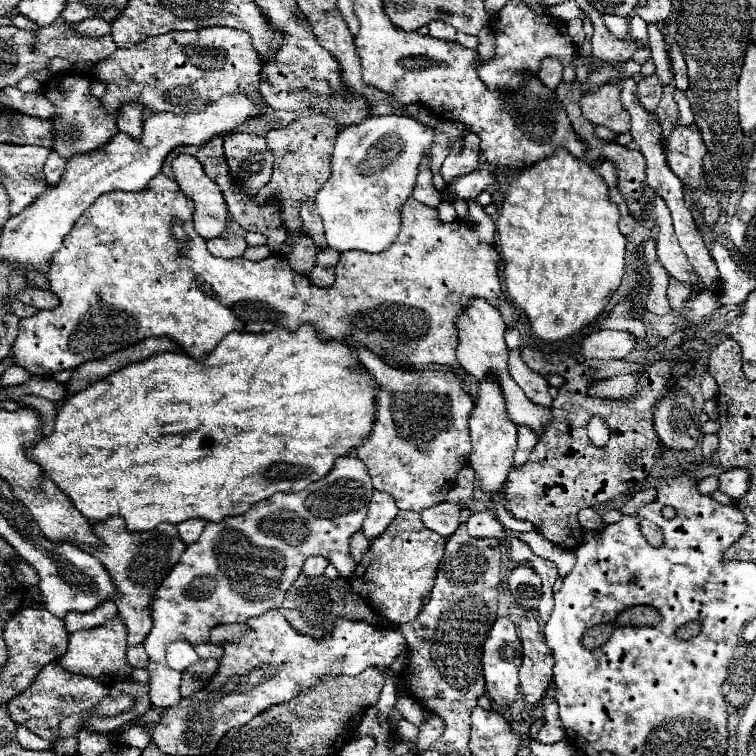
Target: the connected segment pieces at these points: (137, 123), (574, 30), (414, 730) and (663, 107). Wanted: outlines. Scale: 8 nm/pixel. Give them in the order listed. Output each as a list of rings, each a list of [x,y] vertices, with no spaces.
[[[141,102],[125,104],[117,114],[117,128],[133,138],[139,138],[143,126],[143,110],[145,106]]]
[[[573,18],[571,22],[567,22],[567,26],[569,26],[569,36],[571,36],[571,40],[573,40],[575,44],[581,42],[584,37],[583,22],[581,18]]]
[[[401,720],[399,722],[399,728],[397,728],[397,734],[403,742],[409,742],[409,740],[415,740],[417,734],[419,734],[419,728],[407,720]]]
[[[665,84],[663,96],[655,108],[655,114],[659,116],[663,128],[663,138],[669,138],[671,130],[679,124],[679,110],[677,110],[677,102],[673,100],[673,94],[675,94],[675,84]]]

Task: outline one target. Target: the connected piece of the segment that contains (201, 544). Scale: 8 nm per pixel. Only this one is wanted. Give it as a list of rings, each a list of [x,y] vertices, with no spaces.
[[[357,456],[339,458],[333,470],[307,486],[301,492],[291,494],[275,494],[267,500],[253,504],[245,514],[225,518],[221,522],[207,522],[201,538],[187,546],[181,560],[175,564],[167,580],[155,592],[155,600],[151,602],[153,610],[153,628],[145,638],[145,650],[149,656],[149,674],[151,674],[151,702],[157,708],[169,708],[179,704],[181,700],[180,684],[182,674],[167,668],[165,662],[165,648],[169,642],[185,640],[185,642],[209,642],[209,630],[217,624],[227,622],[245,622],[251,616],[261,616],[271,608],[279,608],[287,588],[297,580],[303,562],[309,556],[327,556],[329,562],[337,568],[339,576],[349,576],[355,570],[355,562],[347,556],[349,552],[349,538],[361,530],[361,524],[367,516],[367,506],[371,502],[373,488],[371,478],[367,476],[365,464]]]

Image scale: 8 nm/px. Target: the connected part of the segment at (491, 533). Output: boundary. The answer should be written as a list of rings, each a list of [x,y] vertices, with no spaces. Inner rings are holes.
[[[487,510],[473,512],[467,526],[469,526],[469,536],[475,536],[475,538],[504,538],[505,528]]]

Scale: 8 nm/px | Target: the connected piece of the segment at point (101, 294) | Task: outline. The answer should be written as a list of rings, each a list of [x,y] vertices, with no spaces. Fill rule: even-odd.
[[[159,174],[159,176],[155,176],[155,178],[153,178],[153,180],[151,180],[151,184],[149,184],[149,186],[147,186],[147,188],[145,188],[145,190],[141,190],[141,192],[119,192],[119,190],[115,190],[115,192],[107,192],[107,194],[103,194],[103,196],[99,196],[99,200],[95,200],[95,204],[91,204],[91,208],[87,208],[87,212],[83,212],[83,216],[81,216],[81,218],[79,218],[79,220],[77,220],[77,222],[75,222],[75,228],[73,228],[73,230],[71,230],[71,232],[69,232],[69,234],[67,234],[67,236],[65,236],[65,240],[63,240],[63,246],[61,246],[61,248],[59,248],[59,250],[57,250],[57,252],[55,252],[55,256],[53,256],[53,258],[51,258],[51,272],[47,272],[47,278],[49,278],[49,284],[51,284],[51,292],[53,292],[53,294],[57,294],[57,296],[59,296],[59,306],[57,306],[57,308],[53,308],[53,310],[39,310],[39,312],[37,312],[37,314],[33,314],[33,316],[29,316],[29,318],[21,318],[21,320],[19,320],[19,334],[17,334],[17,338],[15,338],[15,344],[13,344],[13,354],[15,354],[15,364],[17,364],[17,366],[21,366],[21,368],[25,368],[25,370],[27,370],[27,372],[29,372],[29,374],[31,374],[31,376],[53,376],[53,374],[57,374],[57,372],[63,372],[63,370],[73,370],[73,368],[77,368],[77,366],[81,366],[81,364],[85,364],[85,362],[89,362],[89,360],[97,360],[97,358],[99,358],[99,356],[105,356],[105,354],[111,354],[111,352],[115,352],[115,350],[123,350],[123,348],[127,348],[127,346],[131,346],[131,344],[137,344],[137,342],[139,342],[139,340],[145,340],[145,338],[151,338],[151,336],[167,336],[167,338],[171,338],[171,340],[175,340],[175,342],[177,342],[177,344],[179,344],[179,346],[181,346],[181,350],[183,350],[183,352],[187,352],[187,354],[189,354],[189,356],[193,356],[193,358],[197,358],[197,360],[203,360],[203,358],[205,358],[205,356],[207,356],[207,354],[209,354],[209,352],[211,352],[211,350],[213,350],[213,348],[215,348],[215,346],[217,346],[217,342],[219,342],[219,340],[223,340],[223,336],[225,336],[225,334],[229,334],[229,332],[233,332],[233,330],[237,330],[237,332],[271,332],[271,330],[273,330],[273,328],[275,328],[275,326],[285,326],[285,328],[287,328],[287,330],[295,330],[295,328],[297,328],[297,326],[299,326],[299,324],[303,324],[303,322],[313,322],[313,324],[315,324],[315,326],[317,326],[317,330],[319,330],[319,332],[321,332],[321,334],[323,334],[323,336],[325,336],[325,338],[337,338],[337,340],[345,340],[345,338],[349,338],[349,336],[353,336],[353,338],[355,338],[355,342],[357,342],[357,344],[363,344],[363,346],[367,346],[367,348],[371,348],[371,350],[373,350],[373,352],[375,352],[375,354],[377,354],[377,356],[381,356],[381,354],[389,354],[389,356],[393,356],[393,358],[395,358],[395,360],[397,360],[397,362],[401,362],[401,364],[407,364],[407,366],[409,366],[409,365],[412,365],[412,366],[413,366],[413,365],[414,365],[414,366],[413,366],[413,368],[419,368],[419,367],[422,367],[422,366],[424,366],[424,367],[426,367],[426,366],[429,366],[429,364],[441,364],[441,366],[449,366],[449,368],[453,368],[453,370],[459,370],[459,364],[461,364],[461,366],[463,366],[463,368],[465,368],[465,372],[467,372],[467,374],[471,374],[471,376],[473,376],[473,378],[477,378],[477,380],[483,380],[483,378],[485,378],[485,376],[487,376],[487,374],[493,374],[493,376],[495,376],[495,378],[497,378],[497,380],[499,380],[499,384],[501,384],[501,388],[503,388],[503,392],[505,392],[505,402],[507,402],[507,412],[509,412],[509,418],[511,418],[511,422],[515,422],[515,424],[519,424],[519,426],[521,426],[521,424],[525,424],[525,426],[529,426],[529,428],[533,428],[533,432],[537,432],[537,434],[543,434],[543,430],[545,430],[545,426],[547,426],[547,424],[549,424],[549,422],[551,422],[551,414],[549,414],[549,408],[543,408],[543,406],[537,406],[537,404],[533,404],[533,402],[531,402],[531,400],[529,400],[529,398],[527,398],[527,396],[525,396],[525,392],[523,392],[523,390],[521,390],[521,388],[519,388],[519,386],[517,386],[517,384],[515,384],[515,380],[513,380],[513,378],[511,378],[511,376],[509,376],[509,372],[507,372],[507,358],[509,358],[509,348],[507,348],[507,344],[505,344],[505,340],[503,340],[503,332],[505,332],[505,328],[507,328],[507,326],[505,326],[505,322],[503,322],[503,318],[502,318],[502,316],[501,316],[501,314],[499,314],[499,310],[497,310],[497,308],[503,308],[503,306],[505,306],[505,304],[509,304],[509,300],[507,300],[507,296],[505,296],[505,294],[503,294],[503,290],[501,290],[501,282],[499,282],[499,272],[497,272],[497,270],[499,270],[499,254],[497,254],[497,252],[495,252],[495,248],[493,248],[493,238],[495,238],[495,224],[493,224],[493,220],[491,220],[491,216],[487,216],[487,214],[485,214],[485,212],[483,212],[483,208],[479,208],[479,206],[475,206],[475,204],[471,204],[471,208],[469,208],[469,212],[471,212],[471,216],[473,216],[473,220],[475,220],[475,224],[473,224],[473,226],[471,226],[471,228],[469,228],[469,226],[467,226],[467,224],[465,224],[465,222],[461,222],[461,220],[455,220],[455,222],[451,222],[451,224],[441,224],[441,222],[439,222],[439,220],[437,220],[437,210],[435,210],[435,208],[427,208],[427,206],[421,206],[421,204],[419,204],[419,202],[417,202],[417,200],[415,200],[415,198],[409,198],[409,200],[407,200],[407,202],[405,202],[405,204],[403,204],[403,208],[401,208],[401,220],[403,220],[403,230],[401,230],[401,234],[399,234],[399,236],[397,236],[397,240],[395,240],[395,242],[393,242],[393,244],[391,244],[391,248],[387,248],[387,250],[385,250],[385,252],[381,252],[381,254],[369,254],[369,252],[359,252],[359,250],[347,250],[347,252],[343,252],[343,253],[341,253],[341,256],[340,256],[340,260],[339,260],[339,262],[338,262],[338,264],[337,264],[337,265],[336,265],[336,267],[335,267],[335,282],[333,282],[333,286],[329,286],[329,288],[317,288],[317,286],[313,286],[313,284],[311,284],[311,282],[309,282],[309,278],[307,278],[307,276],[301,276],[301,274],[297,274],[297,272],[293,272],[293,268],[291,268],[291,266],[289,266],[289,262],[287,262],[287,258],[285,258],[285,256],[277,256],[277,254],[273,254],[273,256],[269,256],[269,258],[265,258],[265,260],[261,260],[261,262],[251,262],[251,260],[247,260],[247,258],[235,258],[235,260],[221,260],[221,258],[215,258],[215,256],[211,256],[211,254],[209,254],[209,250],[207,250],[207,246],[205,246],[205,240],[203,240],[203,238],[201,238],[201,236],[197,236],[197,232],[195,232],[195,230],[193,230],[193,210],[195,210],[195,204],[193,204],[193,200],[191,200],[191,198],[189,198],[189,196],[185,196],[185,194],[183,194],[183,192],[181,192],[181,190],[179,190],[179,186],[177,186],[177,182],[175,182],[175,180],[173,180],[173,178],[169,178],[169,176],[165,176],[165,174]],[[475,296],[483,296],[483,298],[487,298],[487,300],[489,300],[489,302],[491,302],[491,304],[493,304],[493,306],[495,306],[495,308],[493,308],[493,306],[491,306],[491,304],[489,304],[489,302],[487,302],[487,300],[473,300],[473,302],[471,302],[471,298],[475,298]]]

